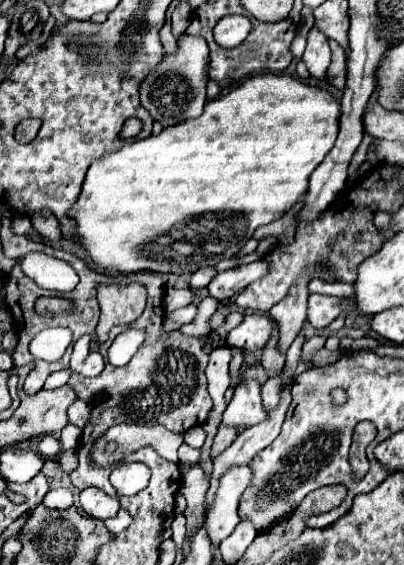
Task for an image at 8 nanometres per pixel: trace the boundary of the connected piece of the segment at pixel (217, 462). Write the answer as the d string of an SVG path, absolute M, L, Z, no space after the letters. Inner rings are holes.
M288 379L280 391L280 403L276 409L272 409L266 417L266 421L262 421L262 425L254 425L250 429L246 429L242 435L238 435L238 439L222 453L214 459L214 477L212 477L212 483L210 483L210 489L208 489L208 505L212 503L214 499L214 493L218 489L218 479L220 475L232 467L232 465L248 465L250 459L262 451L264 447L268 447L278 435L280 435L280 427L284 423L284 417L286 417L286 411L290 407L290 401L292 401L292 395L290 395L290 389L292 389L292 381Z

